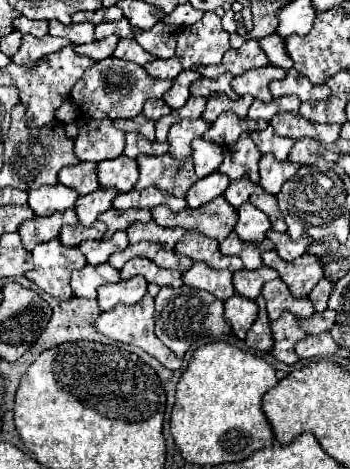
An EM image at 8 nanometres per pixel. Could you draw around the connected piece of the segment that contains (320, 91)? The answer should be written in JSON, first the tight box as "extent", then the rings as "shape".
{"extent":[269,69,329,101],"shape":[[[295,69],[287,71],[287,77],[281,81],[273,81],[269,85],[273,97],[283,97],[283,95],[297,95],[301,101],[325,101],[329,99],[329,87],[327,85],[313,85],[305,75],[301,75]]]}

